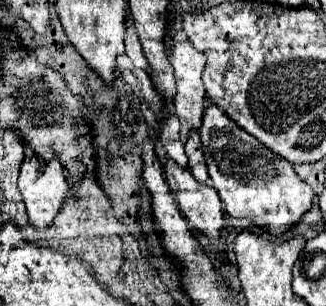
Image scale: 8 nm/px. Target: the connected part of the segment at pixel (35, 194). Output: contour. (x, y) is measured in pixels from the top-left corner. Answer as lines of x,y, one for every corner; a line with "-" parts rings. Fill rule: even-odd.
27,155
27,159
21,165
21,173
19,173
19,191
21,191
23,203
27,207
29,223
37,231
45,231
45,229
49,229
49,225
57,217
61,205
65,203
69,187
65,183
63,167
59,167
59,161
57,159
51,159
49,163
43,163
37,155

